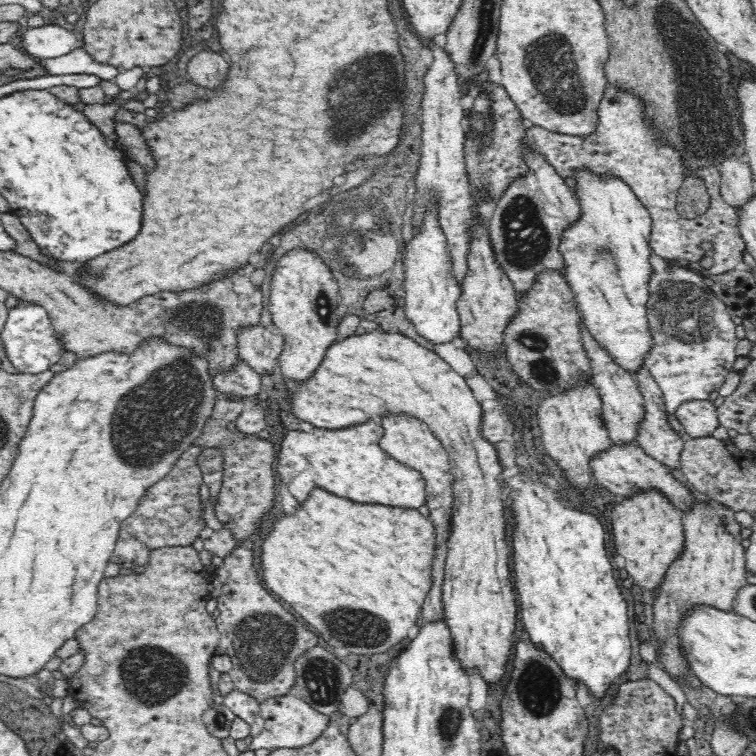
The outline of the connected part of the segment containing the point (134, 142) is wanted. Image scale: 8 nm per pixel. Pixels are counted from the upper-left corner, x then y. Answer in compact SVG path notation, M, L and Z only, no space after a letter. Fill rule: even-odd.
M116 122L114 133L119 136L119 150L122 151L122 160L134 159L146 172L156 168L155 160L143 139L141 130L130 123Z

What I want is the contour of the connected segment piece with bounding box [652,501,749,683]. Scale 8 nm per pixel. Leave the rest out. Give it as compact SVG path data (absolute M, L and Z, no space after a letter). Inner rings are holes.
M696 501L694 508L690 508L688 512L683 512L683 527L685 534L684 548L668 567L662 584L659 586L659 593L653 602L653 630L655 636L659 638L661 646L657 651L658 664L668 675L677 683L675 676L682 676L684 673L690 673L688 661L684 658L684 653L680 649L679 643L679 624L681 618L692 607L714 607L721 611L732 611L736 596L736 591L745 587L747 581L747 568L745 565L745 548L742 547L742 535L740 523L736 521L735 513L730 511L726 506L711 501Z

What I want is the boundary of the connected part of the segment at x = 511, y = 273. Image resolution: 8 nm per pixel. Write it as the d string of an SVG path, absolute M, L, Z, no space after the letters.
M532 142L530 147L521 148L521 156L528 166L528 173L518 175L502 193L487 227L494 259L512 281L517 294L529 291L540 271L564 271L564 257L559 251L561 235L581 215L581 204L575 193L544 160L544 155L532 147Z

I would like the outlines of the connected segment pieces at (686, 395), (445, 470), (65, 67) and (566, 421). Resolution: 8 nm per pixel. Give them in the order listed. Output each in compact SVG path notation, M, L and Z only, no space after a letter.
M685 258L668 261L670 267L662 272L652 271L649 280L649 299L647 302L647 319L652 335L651 349L645 356L645 367L655 378L663 393L665 412L675 413L680 404L690 400L709 400L710 394L718 391L724 384L726 376L733 372L737 347L736 324L728 307L710 290L712 279L707 274L697 274L688 268Z
M388 414L381 420L383 428L380 447L388 452L396 461L420 472L425 480L425 504L428 506L430 516L428 519L435 528L435 555L432 564L432 588L426 596L426 602L422 606L422 620L436 621L444 618L444 605L442 604L442 582L444 582L444 566L447 555L447 540L451 535L452 510L453 509L453 476L448 453L442 444L437 441L428 425L423 420L404 416L404 414Z
M84 45L76 47L72 52L58 58L45 59L42 62L48 76L62 76L62 74L94 74L103 80L114 80L122 70L114 66L96 62Z
M578 384L556 396L542 399L538 408L538 424L547 453L556 460L568 482L578 490L591 492L593 472L590 462L596 455L612 448L608 429L602 418L601 397L593 384Z

